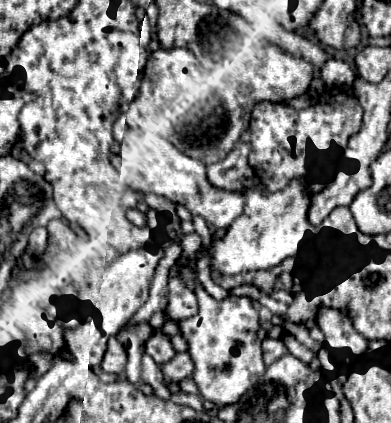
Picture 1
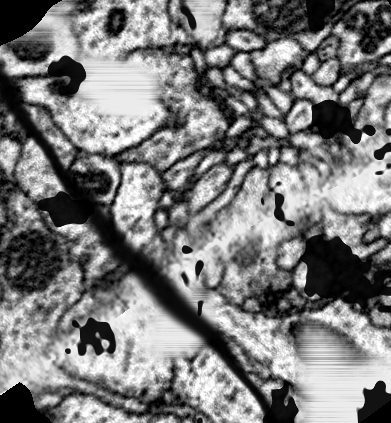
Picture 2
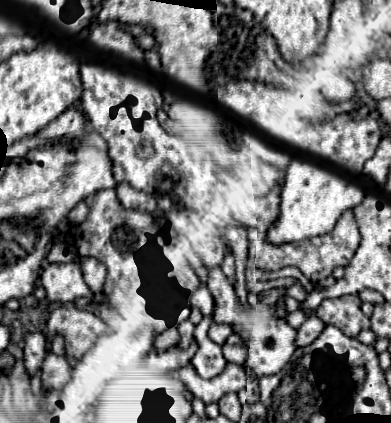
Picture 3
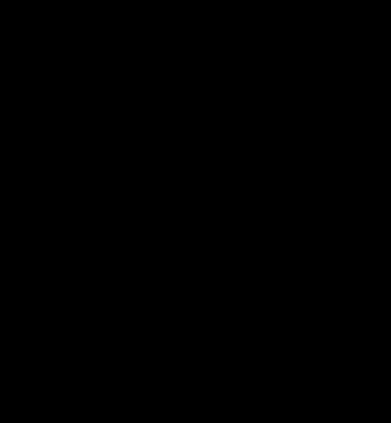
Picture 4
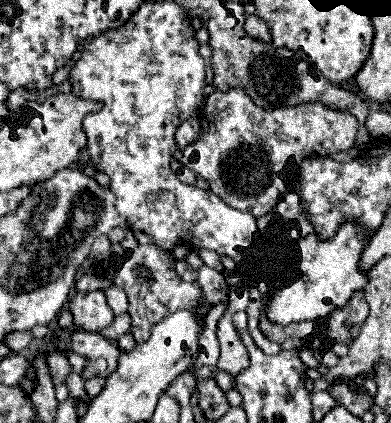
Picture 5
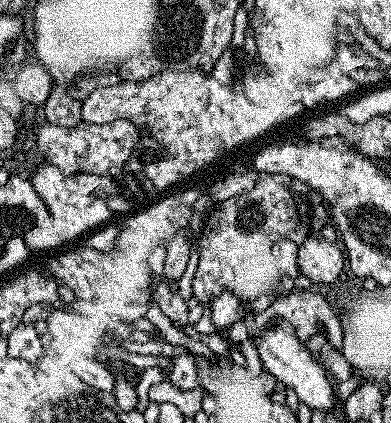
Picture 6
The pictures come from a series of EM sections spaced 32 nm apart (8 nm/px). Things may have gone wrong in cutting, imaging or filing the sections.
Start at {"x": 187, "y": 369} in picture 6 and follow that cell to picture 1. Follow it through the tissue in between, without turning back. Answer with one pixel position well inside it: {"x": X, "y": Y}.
{"x": 160, "y": 347}

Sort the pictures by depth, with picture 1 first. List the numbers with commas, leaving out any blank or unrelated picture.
1, 5, 3, 2, 6

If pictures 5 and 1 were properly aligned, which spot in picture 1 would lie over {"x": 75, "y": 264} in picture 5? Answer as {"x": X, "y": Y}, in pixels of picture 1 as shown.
{"x": 11, "y": 254}

